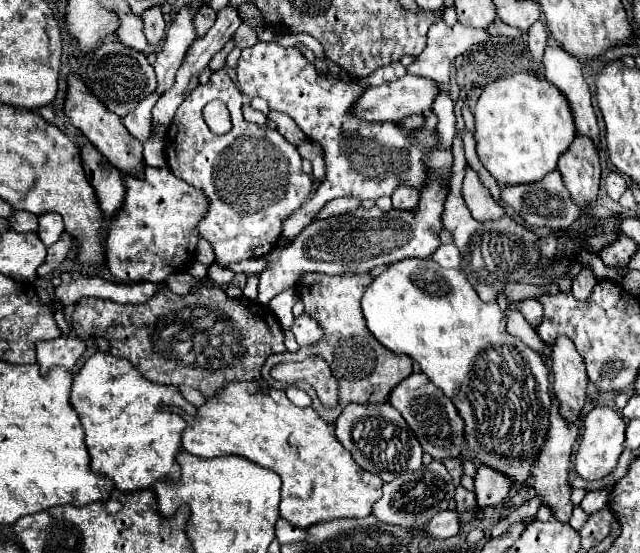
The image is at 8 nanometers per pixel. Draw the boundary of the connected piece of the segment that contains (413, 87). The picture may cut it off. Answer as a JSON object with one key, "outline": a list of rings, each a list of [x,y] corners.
{"outline":[[[405,75],[399,81],[393,81],[391,85],[381,85],[381,87],[369,87],[369,89],[365,89],[363,95],[355,101],[351,113],[357,119],[371,121],[371,123],[385,123],[385,121],[393,121],[395,123],[395,121],[405,119],[409,115],[417,115],[417,113],[429,111],[437,93],[439,93],[439,87],[437,87],[435,81],[425,79],[425,77]]]}

